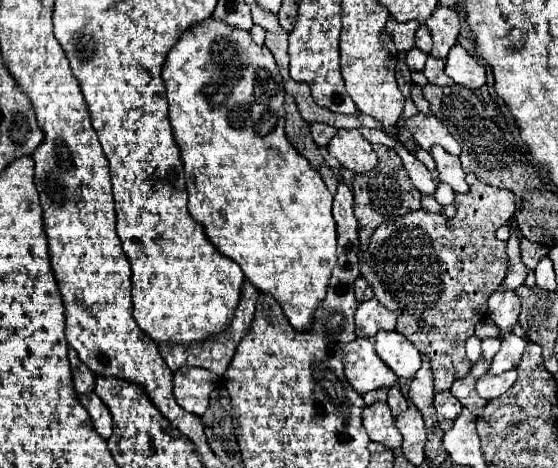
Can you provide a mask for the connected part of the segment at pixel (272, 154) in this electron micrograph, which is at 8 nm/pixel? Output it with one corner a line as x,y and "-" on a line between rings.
210,17
180,35
178,43
170,49
170,53
166,57
166,63
162,67
162,79
166,83
170,125
172,125
172,131
174,131
174,137
176,137
176,143
180,147
182,161
184,161
186,189
190,195
190,199
188,199
190,215
198,223
204,225
206,237
214,243
214,247
222,255
230,257
232,261
236,261
242,267
246,279
252,285
256,285
258,291
270,293
280,303
290,325
298,331
306,331
312,325
314,309
320,305
322,297
326,297
326,285
330,281
332,267
336,265
336,225
332,219
332,193
328,191
324,179
318,175
318,171
312,169
312,165
286,139
286,133
284,133
284,83
282,83
282,77
276,69
274,55
270,53
270,49
266,45
256,45
248,31
234,29
234,27
226,25
224,21

